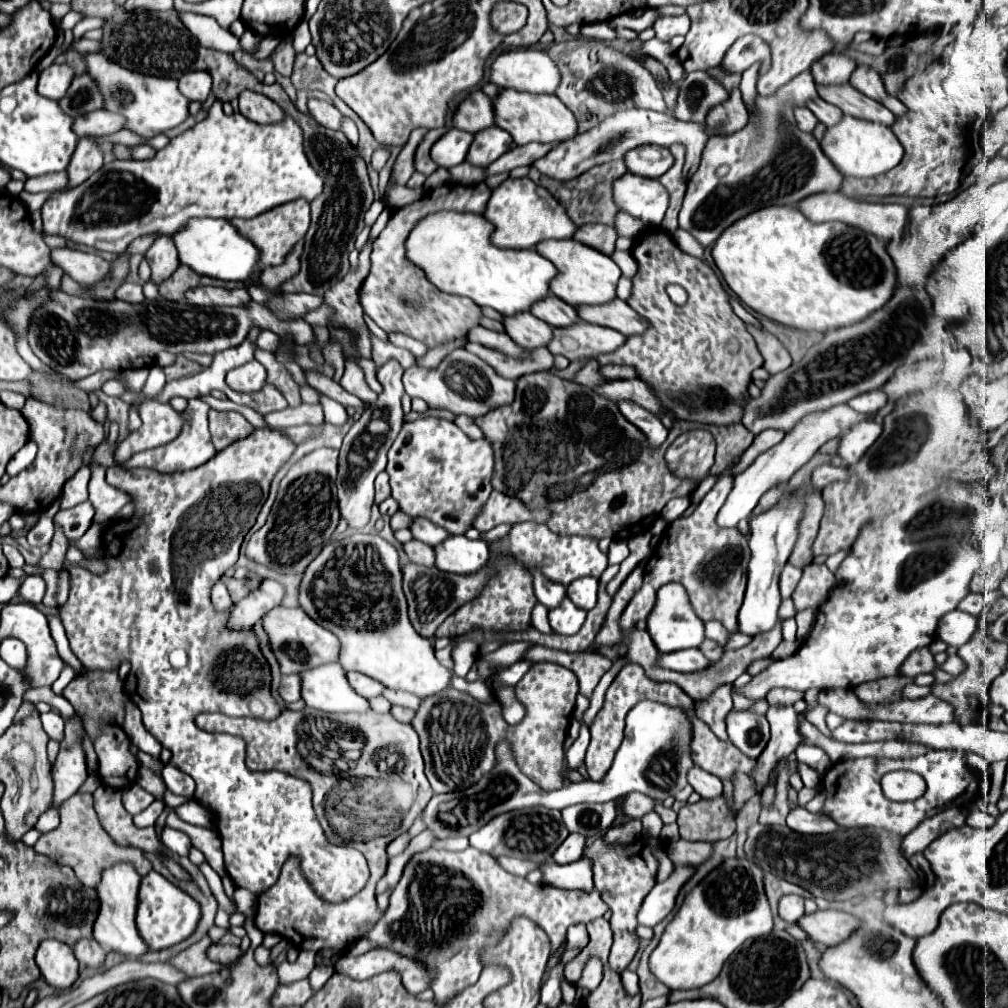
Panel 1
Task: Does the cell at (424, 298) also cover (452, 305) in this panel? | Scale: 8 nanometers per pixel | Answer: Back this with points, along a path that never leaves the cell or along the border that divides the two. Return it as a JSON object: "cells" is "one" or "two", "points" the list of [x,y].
{"cells":"one","points":[[437,306]]}

